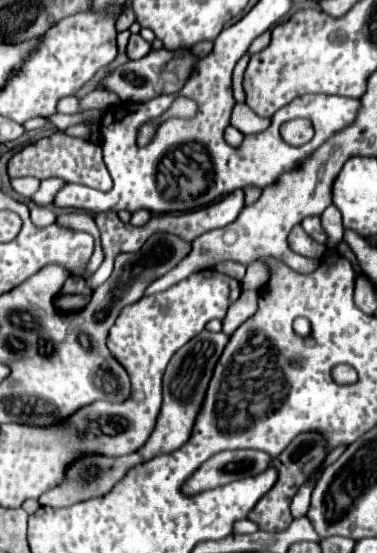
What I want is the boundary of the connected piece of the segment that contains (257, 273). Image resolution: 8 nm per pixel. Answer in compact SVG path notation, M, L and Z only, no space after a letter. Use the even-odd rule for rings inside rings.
M254 261L254 263L248 265L248 271L246 271L244 279L242 279L242 289L254 289L254 291L258 291L264 285L266 277L268 277L266 267L262 267L262 263Z

